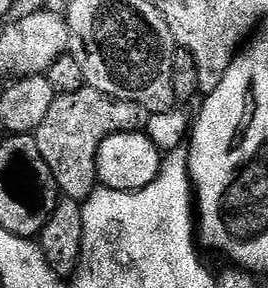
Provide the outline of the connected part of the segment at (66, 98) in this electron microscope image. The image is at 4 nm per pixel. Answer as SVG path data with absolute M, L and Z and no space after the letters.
M87 86L76 92L59 93L50 106L50 114L35 130L38 151L46 158L50 174L54 174L61 197L83 202L97 187L96 159L102 142L119 132L139 132L145 127L149 113L129 100L119 100Z

